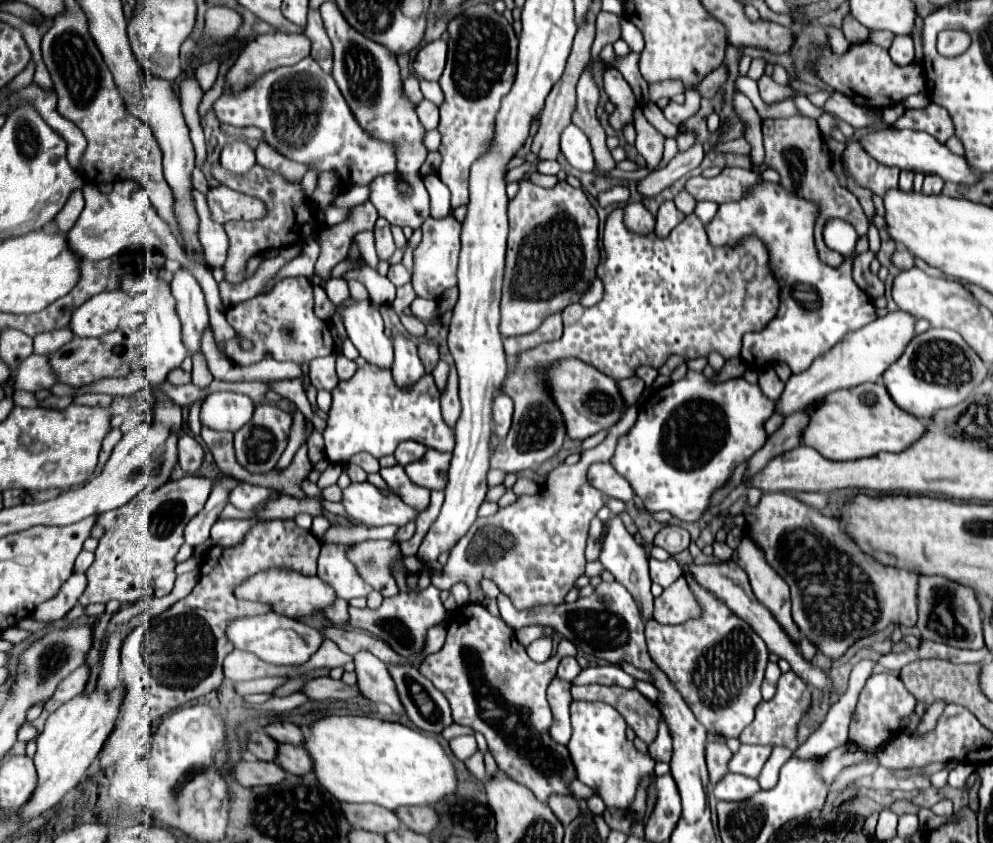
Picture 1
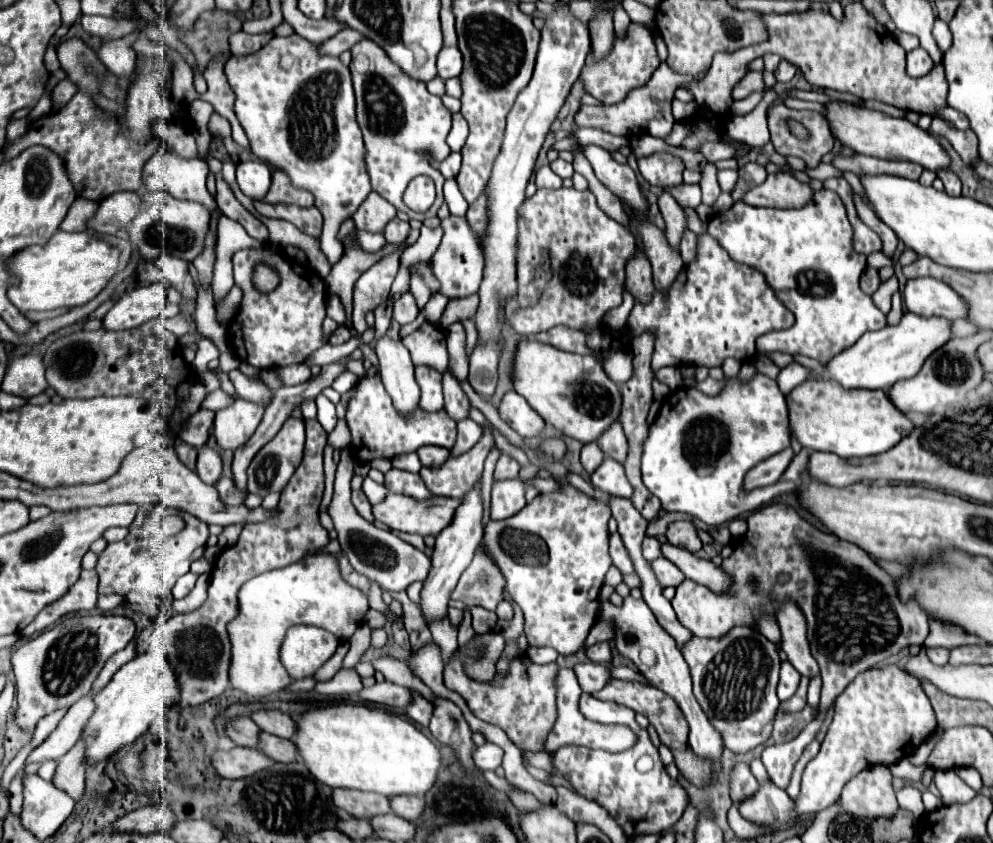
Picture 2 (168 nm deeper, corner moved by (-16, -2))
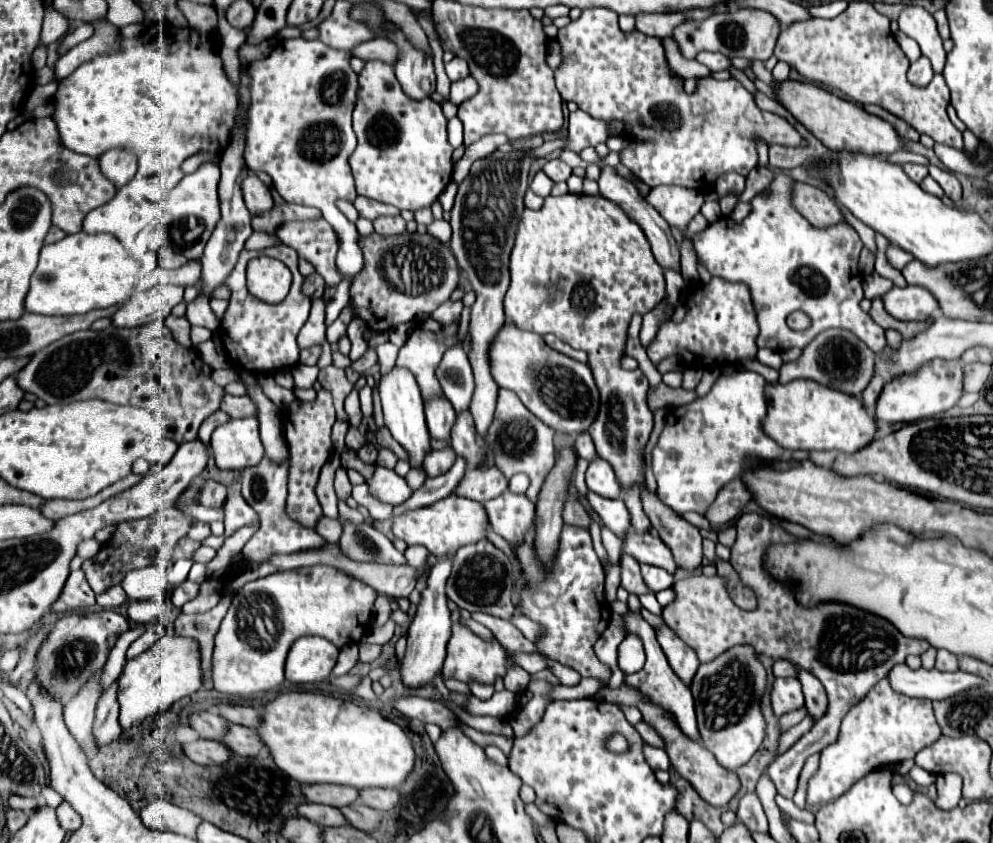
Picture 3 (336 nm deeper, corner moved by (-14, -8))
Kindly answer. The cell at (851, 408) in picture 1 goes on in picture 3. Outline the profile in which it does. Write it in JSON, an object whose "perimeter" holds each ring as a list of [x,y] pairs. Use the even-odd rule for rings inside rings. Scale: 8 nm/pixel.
{"perimeter":[[[792,380],[788,384],[766,384],[768,412],[762,430],[784,450],[840,450],[856,452],[872,442],[876,422],[866,414],[862,400],[826,388],[812,380]]]}

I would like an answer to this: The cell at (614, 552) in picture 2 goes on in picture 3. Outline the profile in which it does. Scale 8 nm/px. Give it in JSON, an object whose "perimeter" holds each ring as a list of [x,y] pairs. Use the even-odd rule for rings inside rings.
{"perimeter":[[[624,554],[620,560],[620,568],[622,568],[622,586],[628,590],[628,594],[636,594],[636,596],[650,594],[648,586],[640,576],[640,564],[632,556]]]}

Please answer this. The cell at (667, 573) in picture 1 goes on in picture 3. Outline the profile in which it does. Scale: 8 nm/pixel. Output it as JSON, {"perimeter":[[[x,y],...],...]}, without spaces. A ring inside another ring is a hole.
{"perimeter":[[[642,564],[640,568],[642,568],[642,578],[650,590],[660,592],[660,590],[672,586],[672,574],[668,574],[666,570],[662,570],[658,566],[650,566],[650,564]]]}

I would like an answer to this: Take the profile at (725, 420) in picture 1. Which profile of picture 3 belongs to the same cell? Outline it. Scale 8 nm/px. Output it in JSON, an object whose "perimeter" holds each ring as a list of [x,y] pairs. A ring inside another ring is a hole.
{"perimeter":[[[736,370],[732,374],[722,374],[706,396],[674,408],[674,414],[672,412],[666,414],[664,430],[652,450],[652,470],[658,482],[656,494],[666,506],[670,506],[678,514],[682,512],[704,514],[708,506],[714,502],[718,490],[726,482],[742,474],[744,460],[748,456],[762,462],[772,462],[782,458],[784,450],[770,436],[762,432],[762,418],[766,416],[764,386],[766,386],[766,380],[760,374],[750,370]]]}

